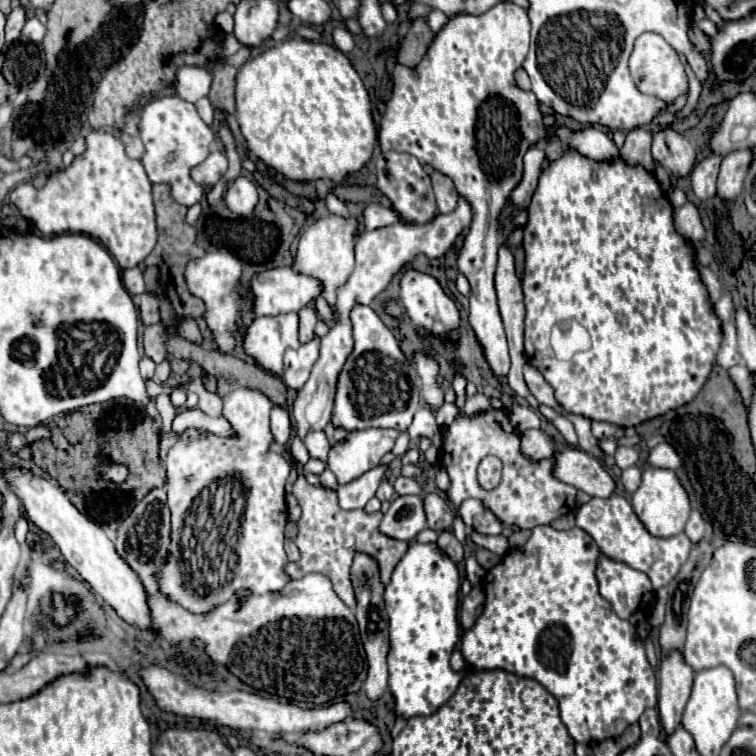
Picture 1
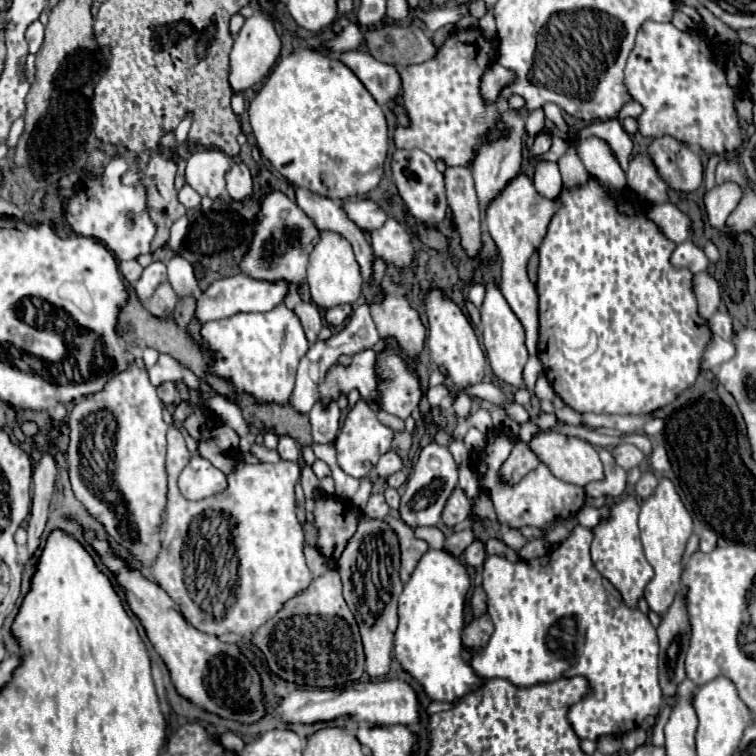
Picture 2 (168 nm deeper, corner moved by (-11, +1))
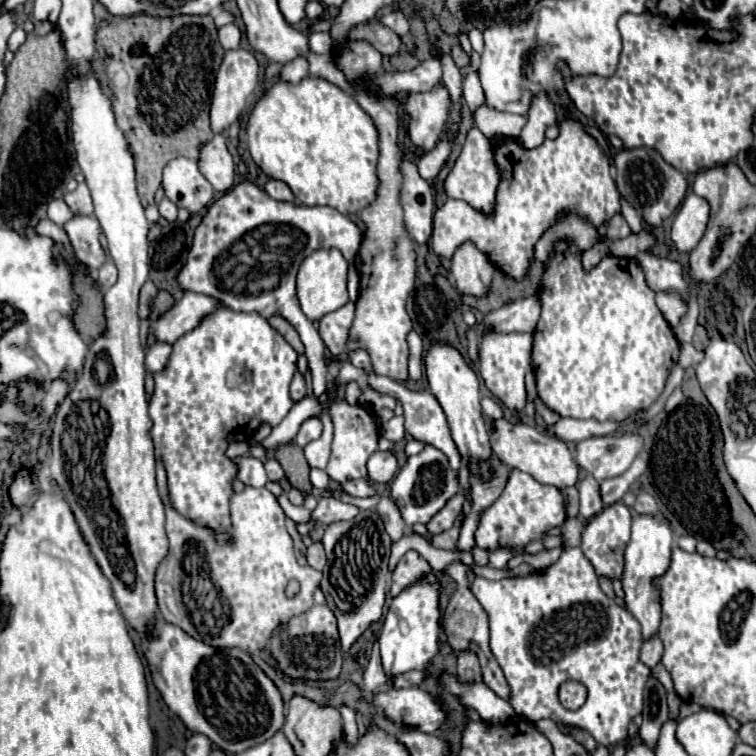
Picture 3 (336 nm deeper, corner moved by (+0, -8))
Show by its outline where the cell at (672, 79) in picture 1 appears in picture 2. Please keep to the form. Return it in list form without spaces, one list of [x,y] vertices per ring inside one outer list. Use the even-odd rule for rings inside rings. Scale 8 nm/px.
[[[645,22],[637,34],[635,48],[627,60],[625,82],[633,100],[645,108],[643,114],[637,118],[639,132],[643,136],[659,138],[663,134],[669,134],[691,146],[699,144],[699,148],[703,148],[705,152],[719,154],[719,156],[731,154],[741,148],[741,142],[745,140],[747,134],[739,128],[737,122],[737,114],[733,106],[735,90],[727,88],[725,70],[719,70],[719,66],[711,60],[711,44],[705,36],[681,32],[669,22]]]

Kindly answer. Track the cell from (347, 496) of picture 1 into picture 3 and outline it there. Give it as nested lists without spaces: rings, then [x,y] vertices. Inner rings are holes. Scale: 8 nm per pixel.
[[[374,451],[368,459],[368,475],[374,483],[388,483],[398,471],[396,457],[390,451]]]

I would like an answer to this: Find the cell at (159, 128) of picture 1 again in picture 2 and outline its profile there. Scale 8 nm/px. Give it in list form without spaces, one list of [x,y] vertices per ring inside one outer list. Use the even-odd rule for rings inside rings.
[[[183,186],[179,190],[179,202],[183,202],[187,208],[197,208],[201,204],[201,196],[191,186]]]

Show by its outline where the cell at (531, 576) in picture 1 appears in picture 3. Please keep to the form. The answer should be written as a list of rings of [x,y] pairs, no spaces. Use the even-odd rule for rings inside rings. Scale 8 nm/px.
[[[580,547],[564,549],[554,565],[528,577],[500,581],[476,577],[470,591],[488,613],[490,649],[512,687],[512,707],[518,715],[534,723],[540,719],[552,719],[564,733],[568,733],[568,727],[586,729],[600,745],[606,747],[626,741],[630,721],[643,711],[644,691],[650,677],[650,669],[640,661],[640,647],[644,639],[640,623],[632,617],[632,613],[602,593],[594,567],[588,563]],[[570,679],[584,683],[588,689],[586,703],[576,711],[562,707],[558,701],[558,687]]]

